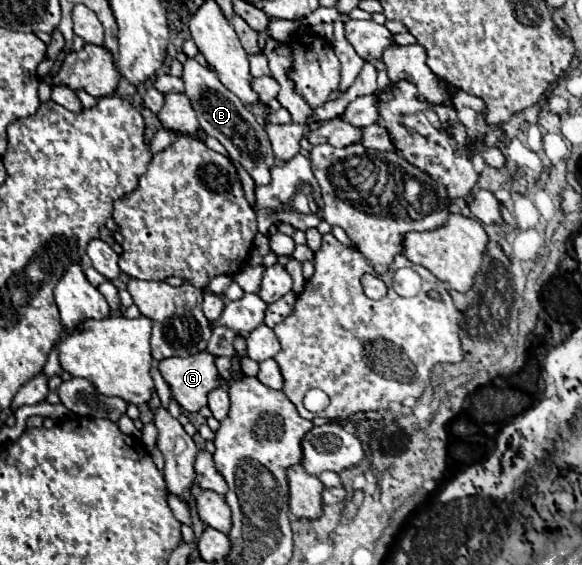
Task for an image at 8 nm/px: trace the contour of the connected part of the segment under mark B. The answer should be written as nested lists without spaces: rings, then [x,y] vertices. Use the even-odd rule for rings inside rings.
[[[188,58],[184,62],[184,74],[182,80],[186,84],[186,94],[192,98],[192,106],[198,114],[198,122],[200,128],[204,128],[210,136],[214,136],[226,150],[228,156],[238,162],[252,178],[258,186],[266,186],[270,184],[270,170],[276,164],[272,146],[270,146],[270,138],[264,130],[264,126],[260,126],[256,122],[256,118],[250,114],[250,110],[240,102],[240,98],[236,98],[236,94],[232,94],[218,78],[212,70],[200,66],[194,58]]]

